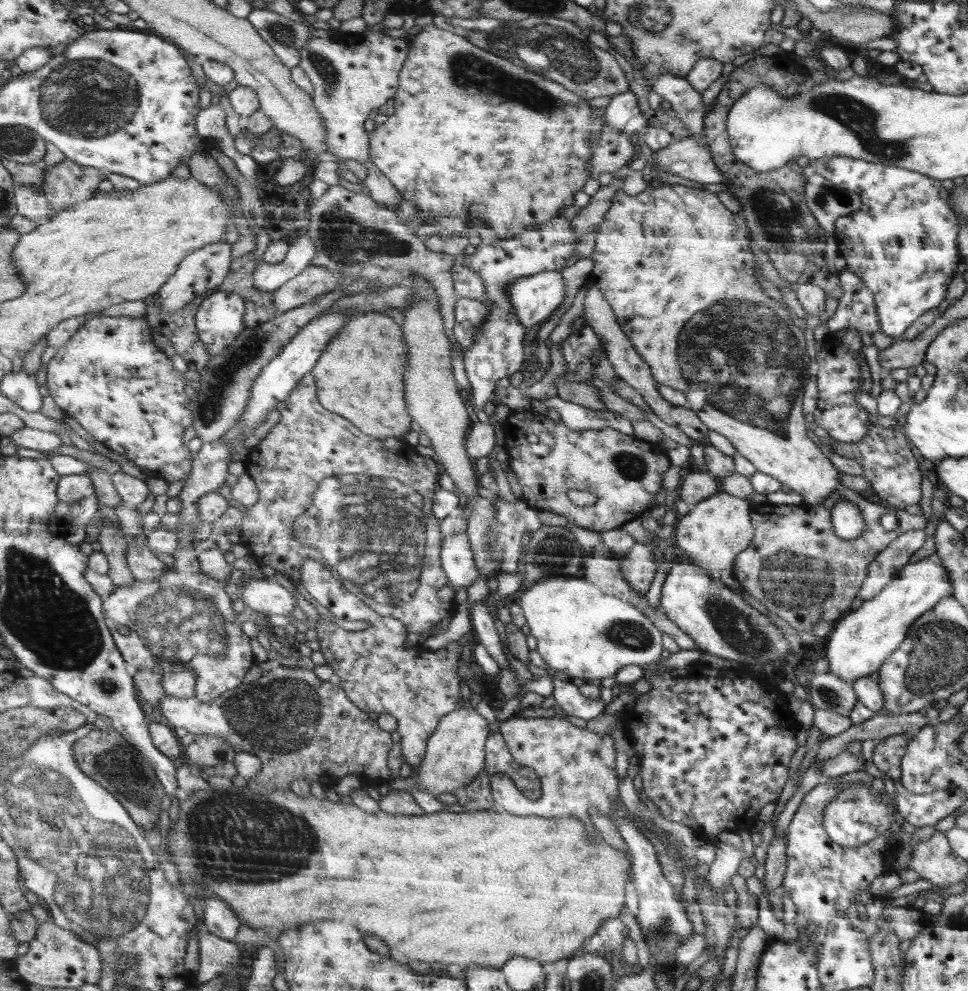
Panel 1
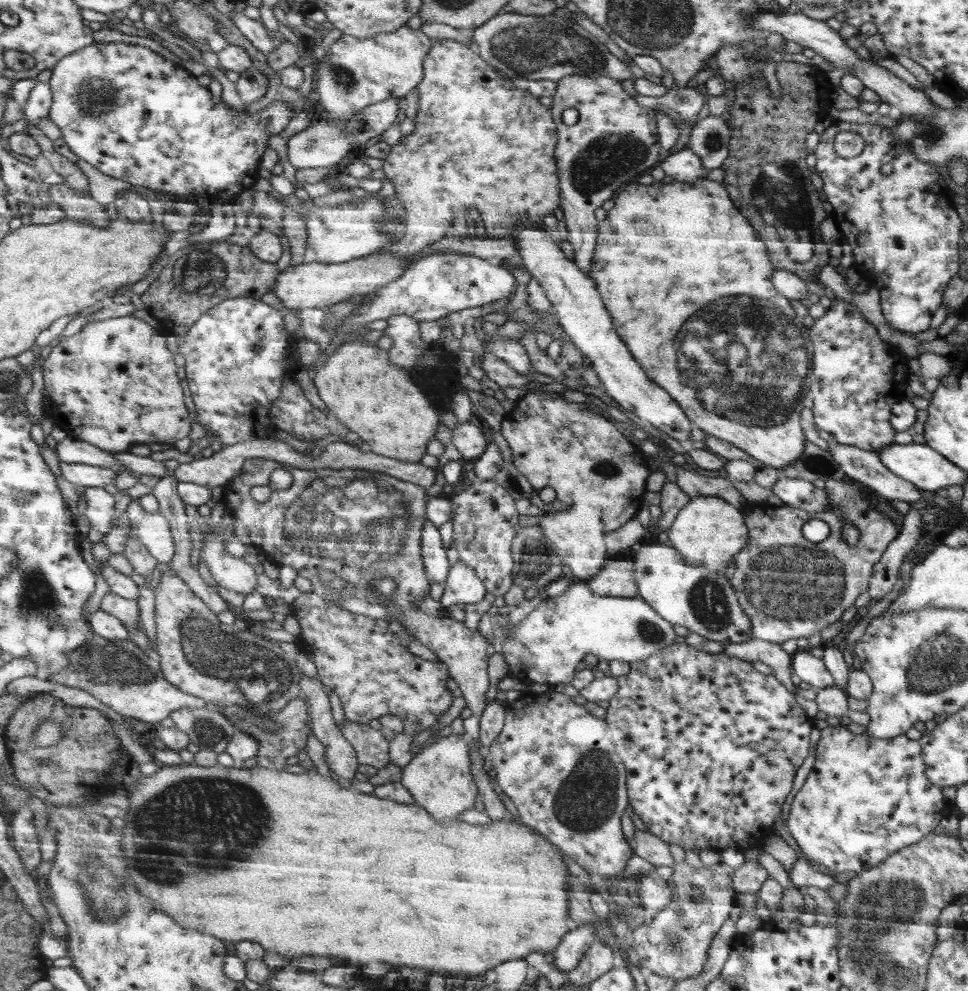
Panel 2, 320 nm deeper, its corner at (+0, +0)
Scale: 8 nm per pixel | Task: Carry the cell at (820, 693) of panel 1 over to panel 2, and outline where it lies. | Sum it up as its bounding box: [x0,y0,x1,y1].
[791,650,836,690]

